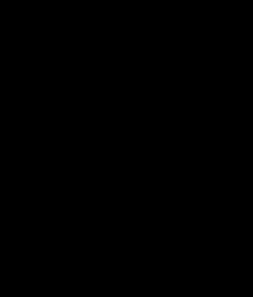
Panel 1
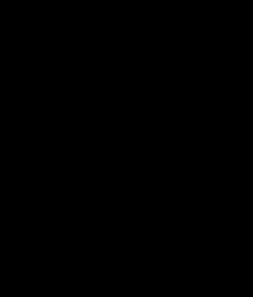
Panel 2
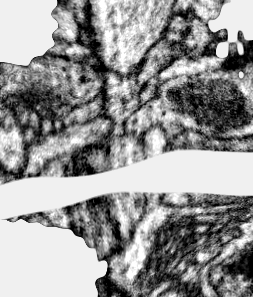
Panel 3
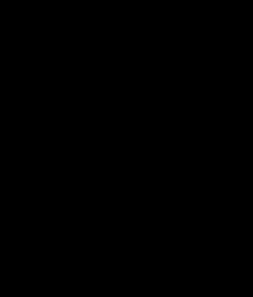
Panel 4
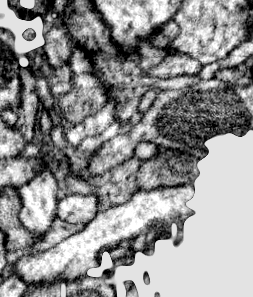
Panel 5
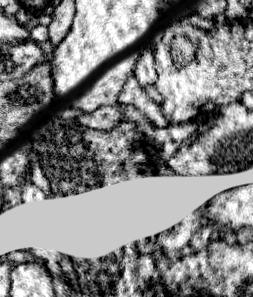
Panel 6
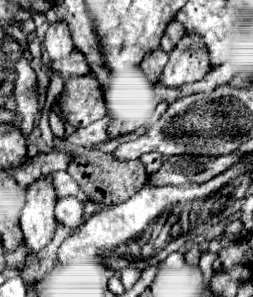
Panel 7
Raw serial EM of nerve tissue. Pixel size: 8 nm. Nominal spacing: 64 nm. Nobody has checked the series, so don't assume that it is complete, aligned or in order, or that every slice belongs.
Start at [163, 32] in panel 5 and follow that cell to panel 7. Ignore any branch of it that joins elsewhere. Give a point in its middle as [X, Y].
[172, 34]

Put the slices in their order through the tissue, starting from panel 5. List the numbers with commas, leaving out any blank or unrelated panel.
5, 7, 3, 6

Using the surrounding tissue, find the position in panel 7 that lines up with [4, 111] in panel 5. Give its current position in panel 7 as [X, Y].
[3, 114]

